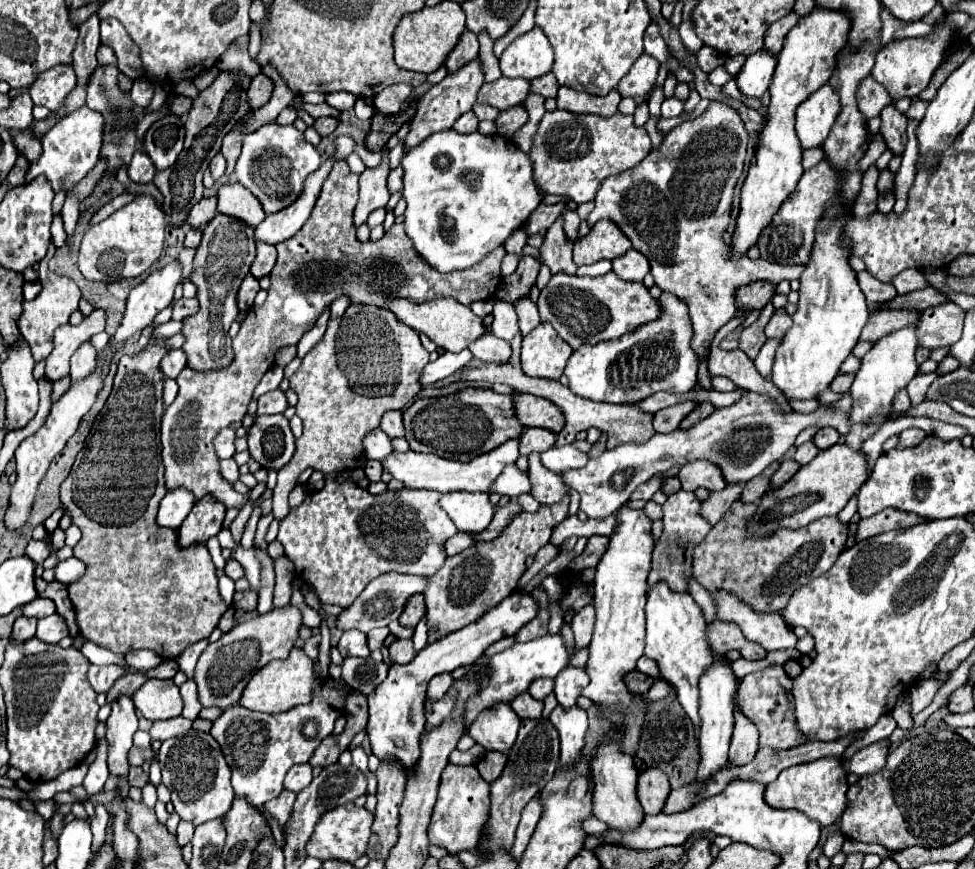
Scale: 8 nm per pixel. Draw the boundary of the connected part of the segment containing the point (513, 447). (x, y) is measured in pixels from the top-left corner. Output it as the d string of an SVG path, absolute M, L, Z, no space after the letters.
M520 437L510 439L508 443L502 443L500 447L492 449L484 455L478 455L470 463L444 459L444 457L438 457L432 453L414 453L414 451L396 453L394 451L394 455L388 455L388 459L384 459L382 467L386 473L390 473L394 479L402 481L410 489L434 489L440 493L446 493L446 491L484 491L484 493L488 493L492 481L500 475L500 471L508 463L516 463L516 459L520 457L518 441L520 441Z

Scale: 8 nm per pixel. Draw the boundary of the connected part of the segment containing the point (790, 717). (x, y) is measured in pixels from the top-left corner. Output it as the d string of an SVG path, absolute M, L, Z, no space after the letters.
M768 665L762 671L750 673L740 679L736 703L744 717L748 717L760 731L760 747L770 749L792 749L808 737L796 727L796 715L792 707L792 679L786 675L782 665Z

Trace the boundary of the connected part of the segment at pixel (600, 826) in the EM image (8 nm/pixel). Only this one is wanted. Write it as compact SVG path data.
M590 817L584 821L584 831L588 831L590 835L604 835L604 831L608 831L608 825L596 817Z

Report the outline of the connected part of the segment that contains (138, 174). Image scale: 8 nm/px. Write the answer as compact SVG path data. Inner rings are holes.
M136 151L130 165L128 165L128 177L134 183L150 183L156 175L156 167L152 163L152 159L148 159L148 155L144 155L144 151Z

